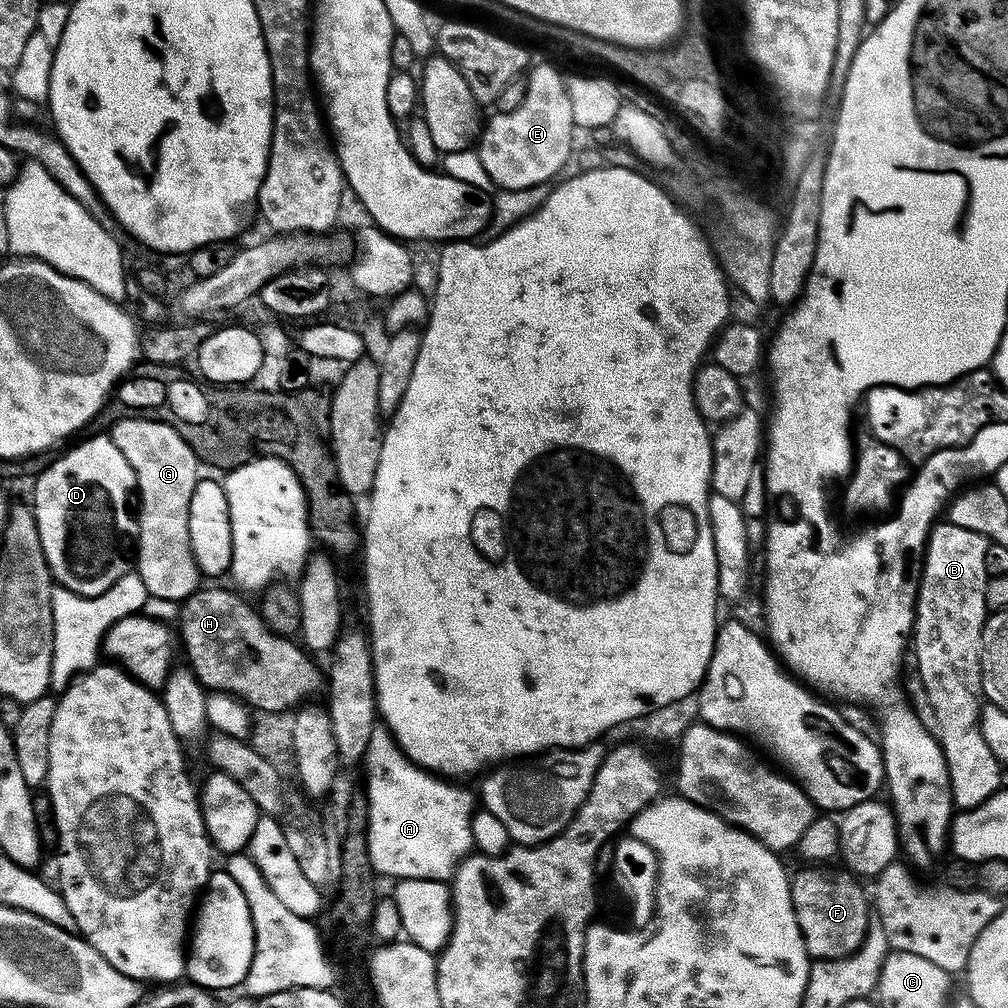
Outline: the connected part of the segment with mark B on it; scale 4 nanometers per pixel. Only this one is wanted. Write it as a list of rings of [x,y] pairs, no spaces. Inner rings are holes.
[[[947,522],[937,523],[928,533],[922,563],[918,568],[916,606],[912,617],[910,648],[911,651],[916,651],[916,668],[920,671],[928,704],[936,715],[936,724],[940,727],[938,739],[948,767],[952,803],[960,810],[978,807],[1002,788],[1002,765],[990,750],[978,723],[982,711],[980,643],[984,637],[984,621],[990,615],[986,606],[986,582],[989,577],[986,552],[989,543],[987,536],[974,534],[974,530],[962,530],[962,526]]]

